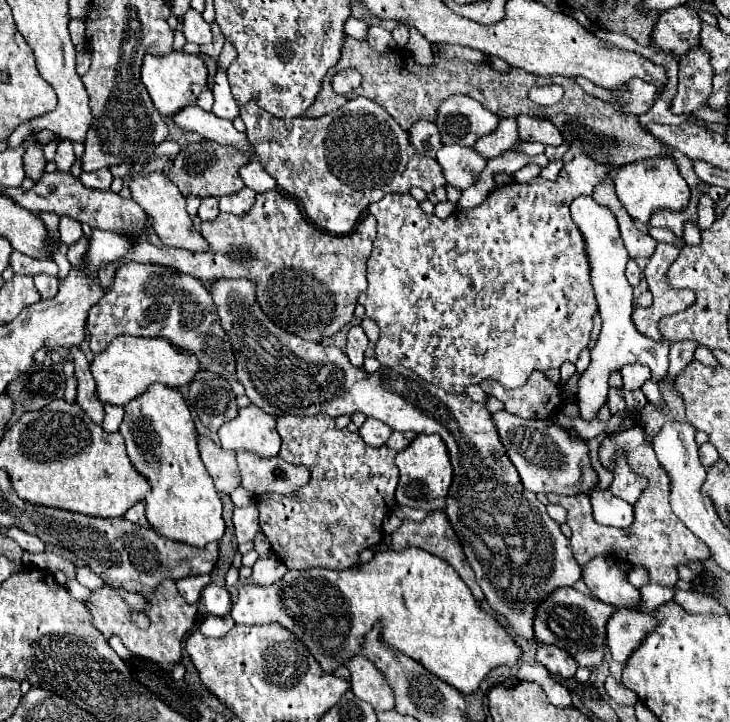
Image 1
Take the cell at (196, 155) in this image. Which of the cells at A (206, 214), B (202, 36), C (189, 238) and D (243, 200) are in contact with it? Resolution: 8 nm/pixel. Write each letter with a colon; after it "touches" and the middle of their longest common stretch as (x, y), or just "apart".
A: touches (210, 196)
B: apart
C: touches (176, 186)
D: touches (232, 193)

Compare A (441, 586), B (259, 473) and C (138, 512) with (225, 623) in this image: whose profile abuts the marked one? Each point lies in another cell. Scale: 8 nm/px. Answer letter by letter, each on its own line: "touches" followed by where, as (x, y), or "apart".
A: touches (232, 618)
B: apart
C: apart

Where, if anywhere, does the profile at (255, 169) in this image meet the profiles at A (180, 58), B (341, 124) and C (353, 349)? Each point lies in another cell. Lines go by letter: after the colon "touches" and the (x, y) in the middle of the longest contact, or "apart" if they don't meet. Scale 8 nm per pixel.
A: apart
B: touches (266, 170)
C: apart

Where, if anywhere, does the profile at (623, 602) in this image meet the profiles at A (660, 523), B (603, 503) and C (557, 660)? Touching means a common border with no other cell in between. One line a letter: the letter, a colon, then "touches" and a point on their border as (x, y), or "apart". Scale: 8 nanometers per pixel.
A: touches (597, 556)
B: apart
C: apart

